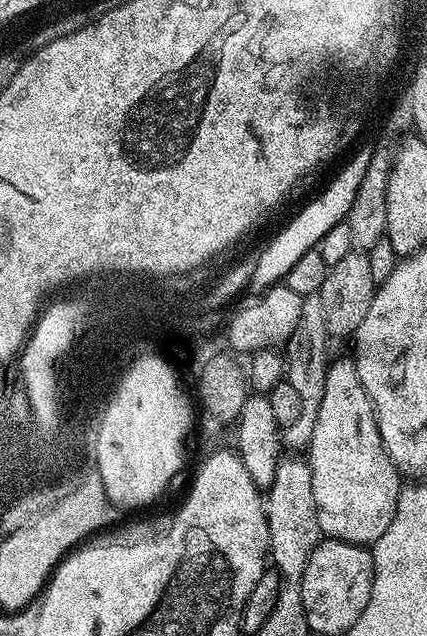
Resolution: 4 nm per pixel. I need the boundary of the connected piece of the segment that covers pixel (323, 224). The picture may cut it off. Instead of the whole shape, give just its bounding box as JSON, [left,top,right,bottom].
[249,140,370,294]

